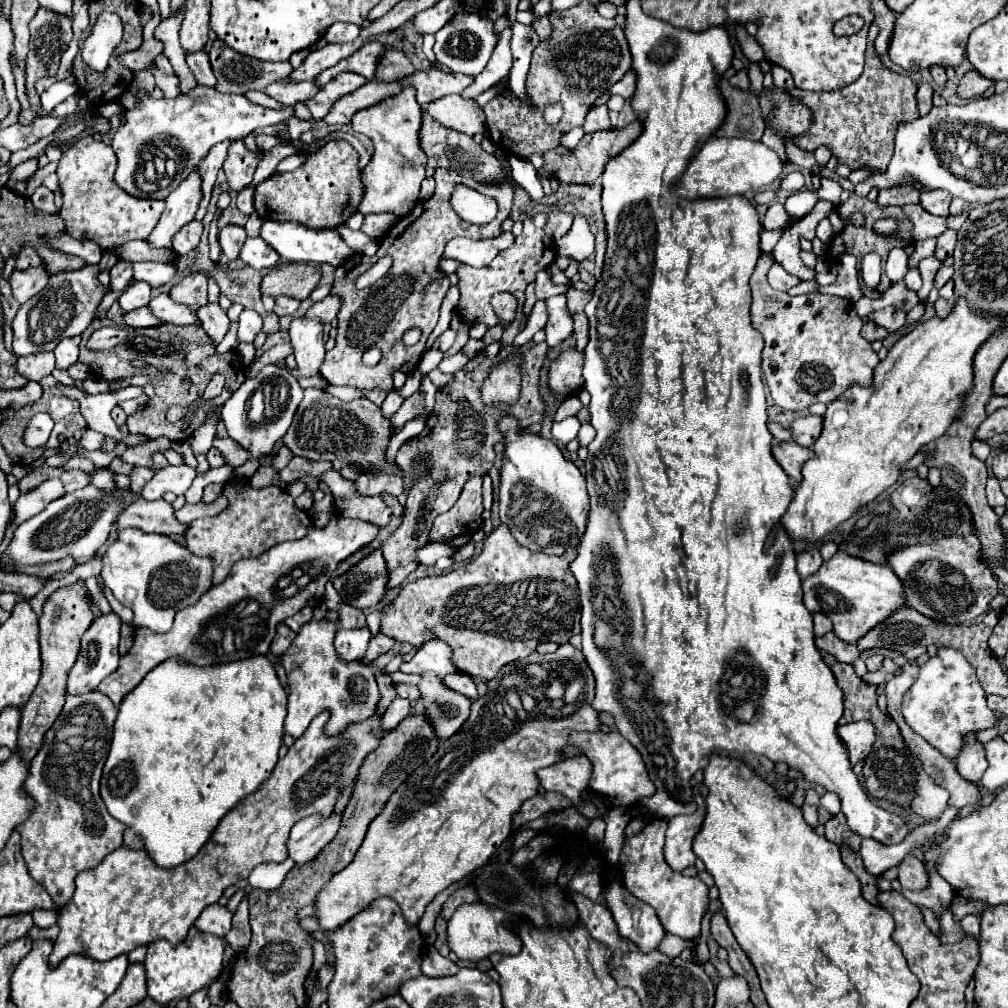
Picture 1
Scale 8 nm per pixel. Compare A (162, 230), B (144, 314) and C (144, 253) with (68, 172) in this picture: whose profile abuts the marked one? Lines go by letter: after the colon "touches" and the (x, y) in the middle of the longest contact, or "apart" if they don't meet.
A: touches (158, 218)
B: apart
C: touches (129, 241)

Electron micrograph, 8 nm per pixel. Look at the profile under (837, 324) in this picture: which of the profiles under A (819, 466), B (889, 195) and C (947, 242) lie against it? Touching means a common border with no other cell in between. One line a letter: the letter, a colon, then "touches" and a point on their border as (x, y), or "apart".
A: touches (857, 384)
B: apart
C: apart

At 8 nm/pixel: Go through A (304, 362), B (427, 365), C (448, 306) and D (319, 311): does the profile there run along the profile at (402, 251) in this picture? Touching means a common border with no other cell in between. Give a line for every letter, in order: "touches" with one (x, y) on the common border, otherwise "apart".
A: touches (321, 363)
B: touches (419, 360)
C: touches (438, 318)
D: touches (340, 304)

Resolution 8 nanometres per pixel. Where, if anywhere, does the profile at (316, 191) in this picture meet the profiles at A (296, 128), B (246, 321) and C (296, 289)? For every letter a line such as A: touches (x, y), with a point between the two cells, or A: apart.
A: apart
B: apart
C: apart

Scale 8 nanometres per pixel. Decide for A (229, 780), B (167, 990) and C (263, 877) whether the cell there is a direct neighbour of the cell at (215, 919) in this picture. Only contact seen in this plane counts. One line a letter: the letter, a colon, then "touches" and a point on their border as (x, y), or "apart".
A: apart
B: touches (207, 932)
C: apart

